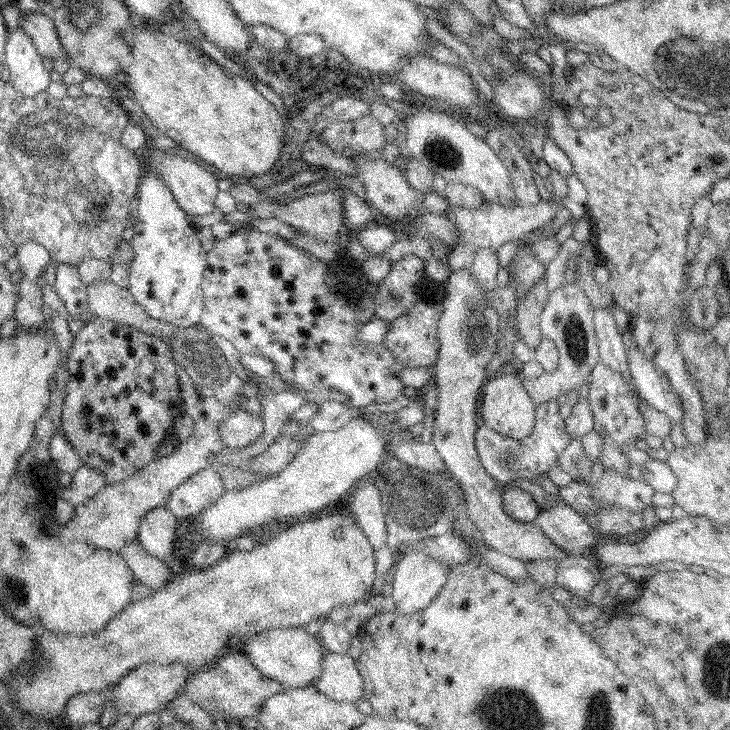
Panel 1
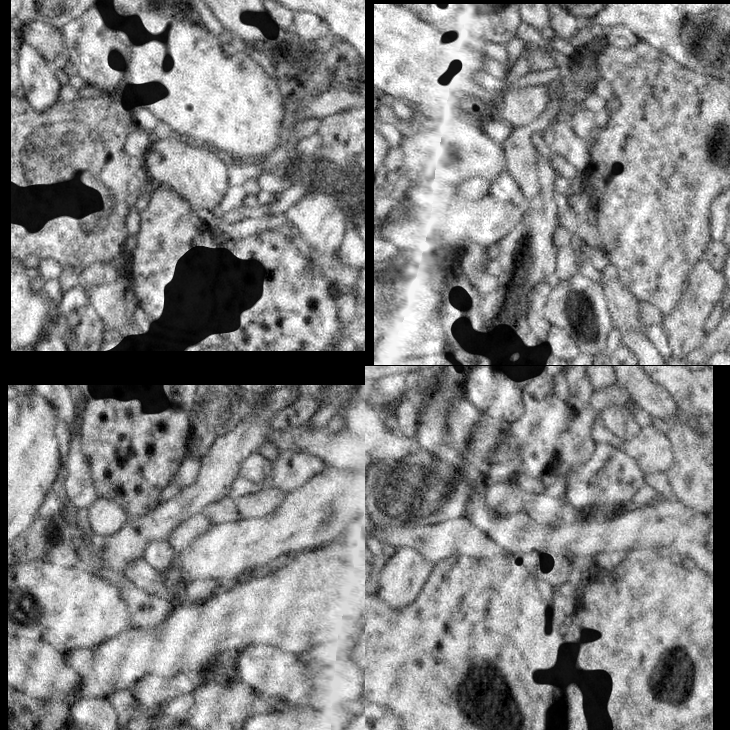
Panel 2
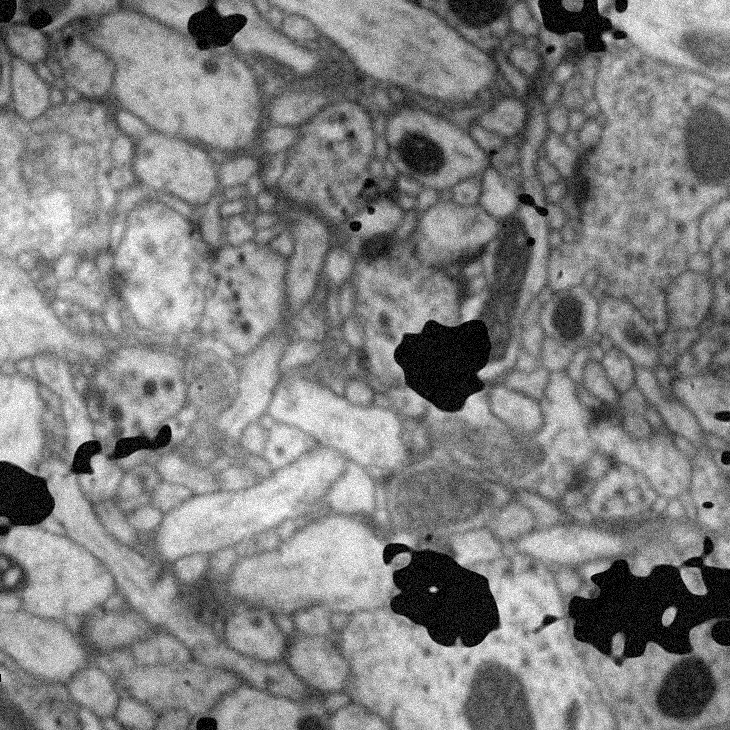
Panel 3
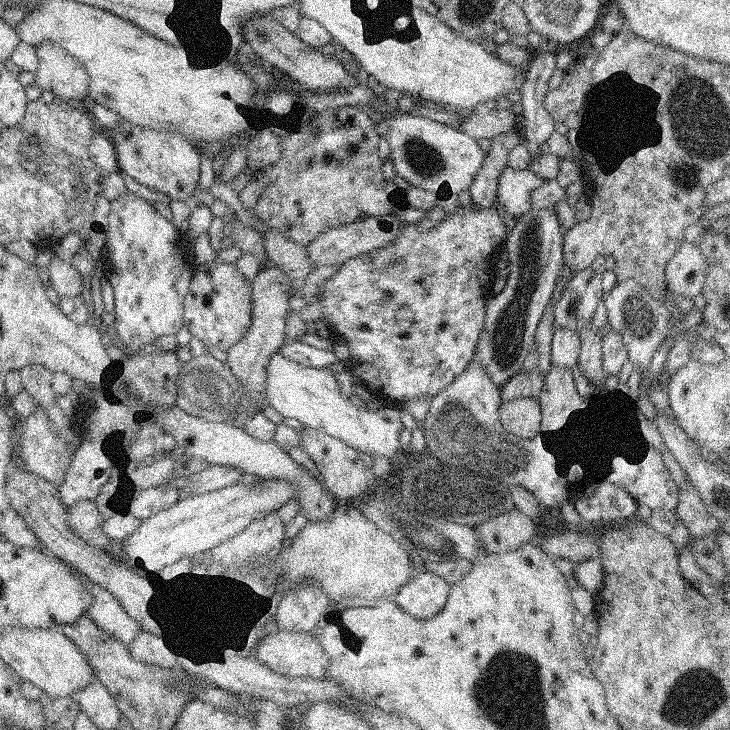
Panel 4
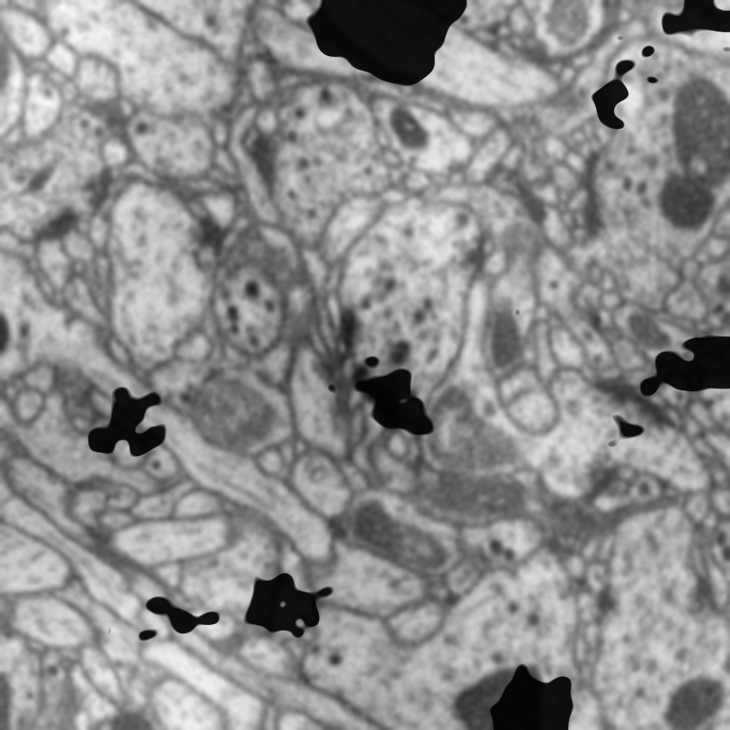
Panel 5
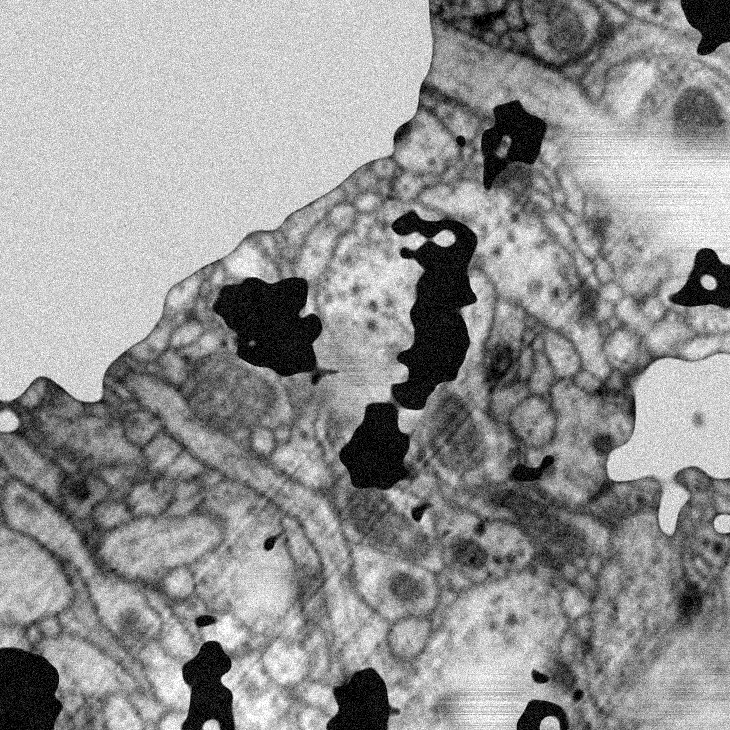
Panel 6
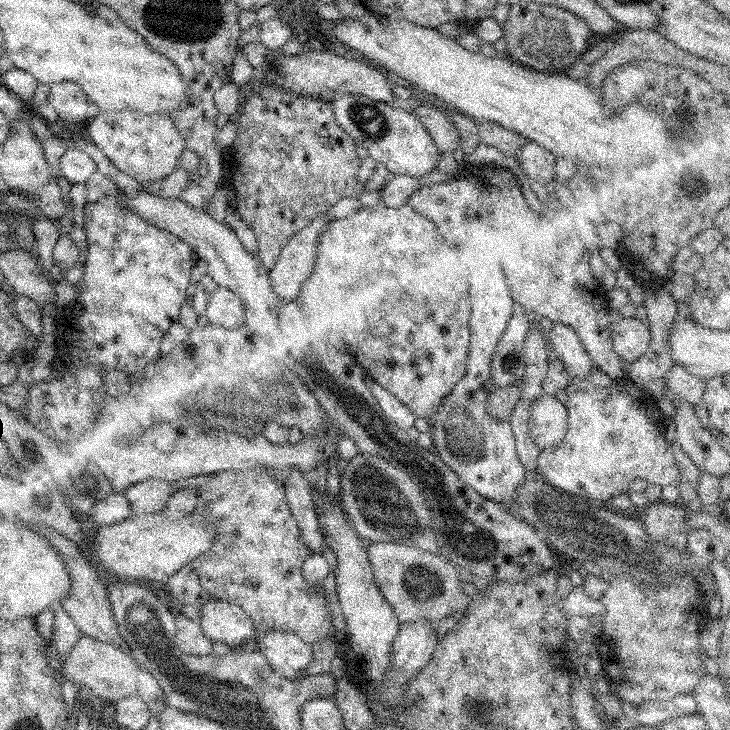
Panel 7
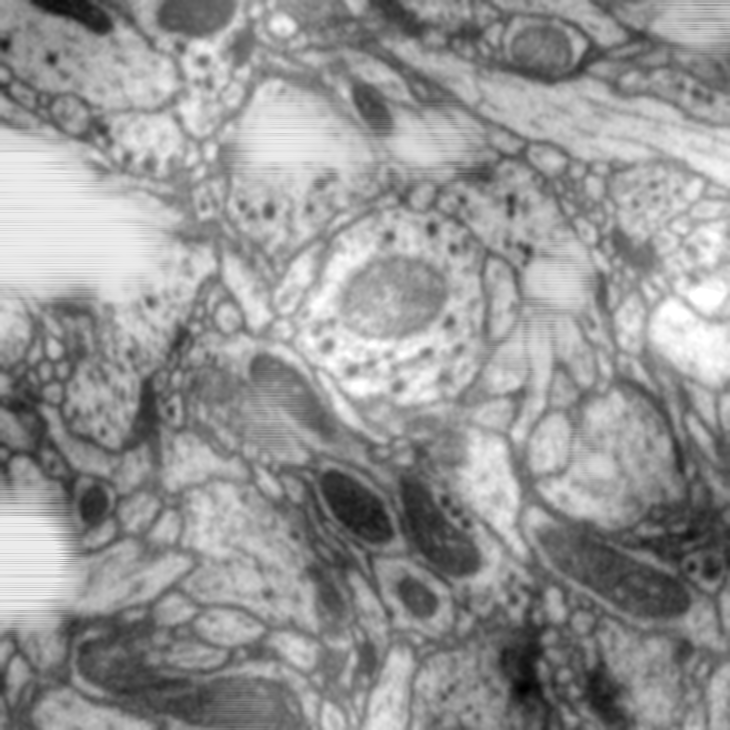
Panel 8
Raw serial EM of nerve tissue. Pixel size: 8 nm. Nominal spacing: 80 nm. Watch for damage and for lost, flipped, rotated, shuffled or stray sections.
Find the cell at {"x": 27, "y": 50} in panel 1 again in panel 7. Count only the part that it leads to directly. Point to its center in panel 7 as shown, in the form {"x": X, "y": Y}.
{"x": 21, "y": 162}

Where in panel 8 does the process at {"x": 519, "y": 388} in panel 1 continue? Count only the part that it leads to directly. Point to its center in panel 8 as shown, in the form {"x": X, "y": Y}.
{"x": 549, "y": 451}

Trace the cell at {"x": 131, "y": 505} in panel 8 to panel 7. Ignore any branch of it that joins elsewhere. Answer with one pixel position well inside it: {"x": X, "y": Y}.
{"x": 149, "y": 498}

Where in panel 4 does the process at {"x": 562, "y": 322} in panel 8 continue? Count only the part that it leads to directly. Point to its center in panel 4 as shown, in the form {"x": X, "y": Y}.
{"x": 564, "y": 350}

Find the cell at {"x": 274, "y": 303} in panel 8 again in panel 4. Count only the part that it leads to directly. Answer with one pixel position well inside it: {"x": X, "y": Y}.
{"x": 370, "y": 234}

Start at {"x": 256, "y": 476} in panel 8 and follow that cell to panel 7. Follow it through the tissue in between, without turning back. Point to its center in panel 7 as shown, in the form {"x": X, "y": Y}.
{"x": 299, "y": 495}

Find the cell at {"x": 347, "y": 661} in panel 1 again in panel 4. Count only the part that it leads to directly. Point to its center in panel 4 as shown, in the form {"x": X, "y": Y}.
{"x": 296, "y": 655}

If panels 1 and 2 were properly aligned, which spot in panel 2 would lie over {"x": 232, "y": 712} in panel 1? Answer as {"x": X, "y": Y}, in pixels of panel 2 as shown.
{"x": 230, "y": 725}

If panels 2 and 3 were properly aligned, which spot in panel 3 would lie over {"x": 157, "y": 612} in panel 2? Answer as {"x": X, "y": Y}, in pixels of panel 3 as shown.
{"x": 151, "y": 582}

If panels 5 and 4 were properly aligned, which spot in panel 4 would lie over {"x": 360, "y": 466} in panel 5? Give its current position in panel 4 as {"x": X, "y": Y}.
{"x": 362, "y": 444}

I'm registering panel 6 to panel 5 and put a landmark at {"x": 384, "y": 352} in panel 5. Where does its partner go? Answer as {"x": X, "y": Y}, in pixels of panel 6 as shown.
{"x": 375, "y": 353}

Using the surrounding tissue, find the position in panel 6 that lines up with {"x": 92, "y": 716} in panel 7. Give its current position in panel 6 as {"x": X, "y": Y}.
{"x": 82, "y": 721}

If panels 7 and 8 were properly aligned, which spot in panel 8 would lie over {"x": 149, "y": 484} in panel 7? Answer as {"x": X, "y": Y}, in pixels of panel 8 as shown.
{"x": 152, "y": 500}

